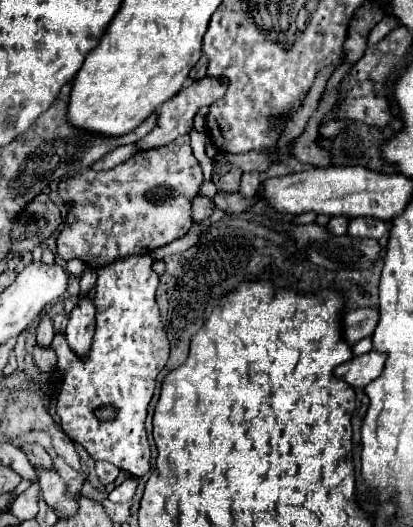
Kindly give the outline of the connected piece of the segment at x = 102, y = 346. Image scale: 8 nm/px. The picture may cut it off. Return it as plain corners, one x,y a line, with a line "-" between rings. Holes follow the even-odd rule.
128,255
118,257
118,261
112,261
110,265
98,269
98,281
96,281
96,331
92,347
84,361
70,349
64,333
56,331
52,339
52,349
58,355
56,369
60,371
58,381
58,395
56,395
56,413
60,417
60,425
64,433
70,437
70,441
80,443
88,455
94,461
110,461
118,469
128,471
134,477
142,477
150,471
150,447
146,441
146,413
148,403
154,395
156,387
156,375
168,361
170,345
166,339
166,329
160,321
158,305
154,299
158,287
158,275
152,271
152,257
150,255
-
110,405
116,413
110,421
100,421
96,417
96,409

